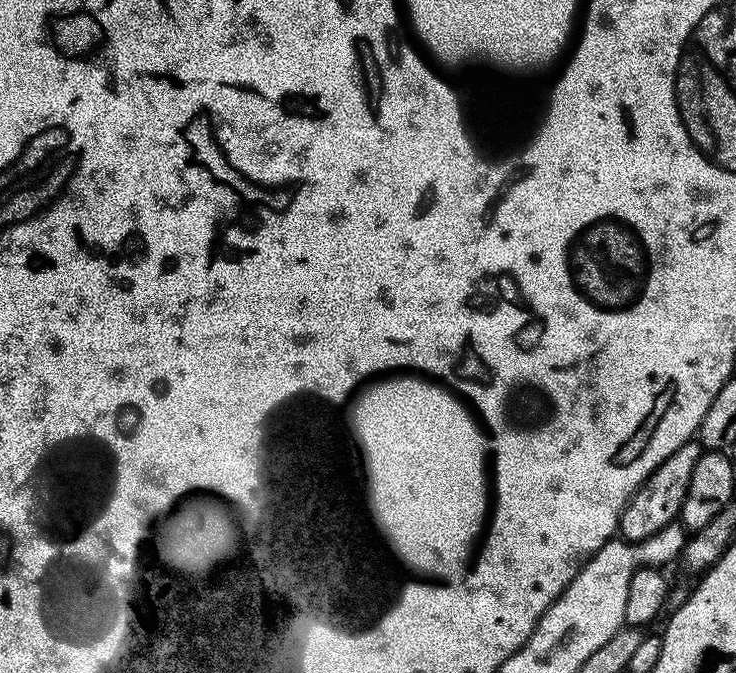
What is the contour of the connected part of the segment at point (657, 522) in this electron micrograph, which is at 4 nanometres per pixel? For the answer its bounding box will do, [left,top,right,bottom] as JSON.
[618,439,702,541]

